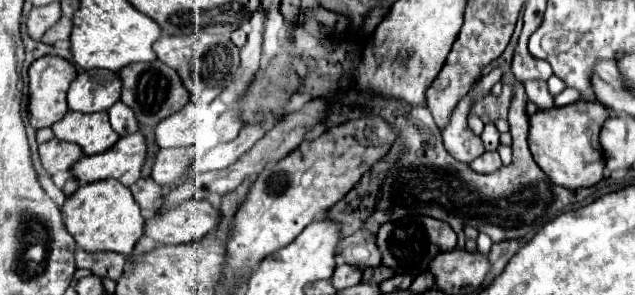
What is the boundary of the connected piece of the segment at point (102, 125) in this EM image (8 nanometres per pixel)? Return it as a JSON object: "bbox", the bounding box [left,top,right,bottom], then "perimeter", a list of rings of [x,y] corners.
{"bbox":[52,112,118,156],"perimeter":[[[68,112],[60,122],[52,126],[52,132],[58,140],[78,144],[86,156],[106,152],[118,140],[118,134],[112,130],[106,112]]]}

